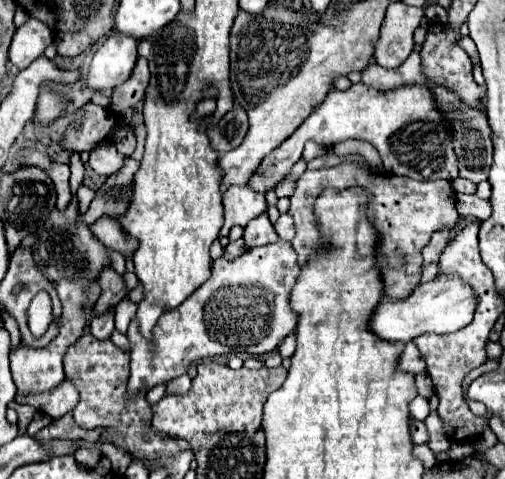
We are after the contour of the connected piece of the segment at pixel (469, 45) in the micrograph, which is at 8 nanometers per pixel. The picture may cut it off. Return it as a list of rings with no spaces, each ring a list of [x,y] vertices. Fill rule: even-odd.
[[[463,36],[463,38],[459,38],[459,40],[457,40],[457,44],[459,44],[459,46],[461,46],[461,48],[463,48],[463,50],[465,50],[469,56],[471,56],[472,64],[480,63],[475,43],[473,40],[471,40],[471,38],[469,38],[469,36]]]

